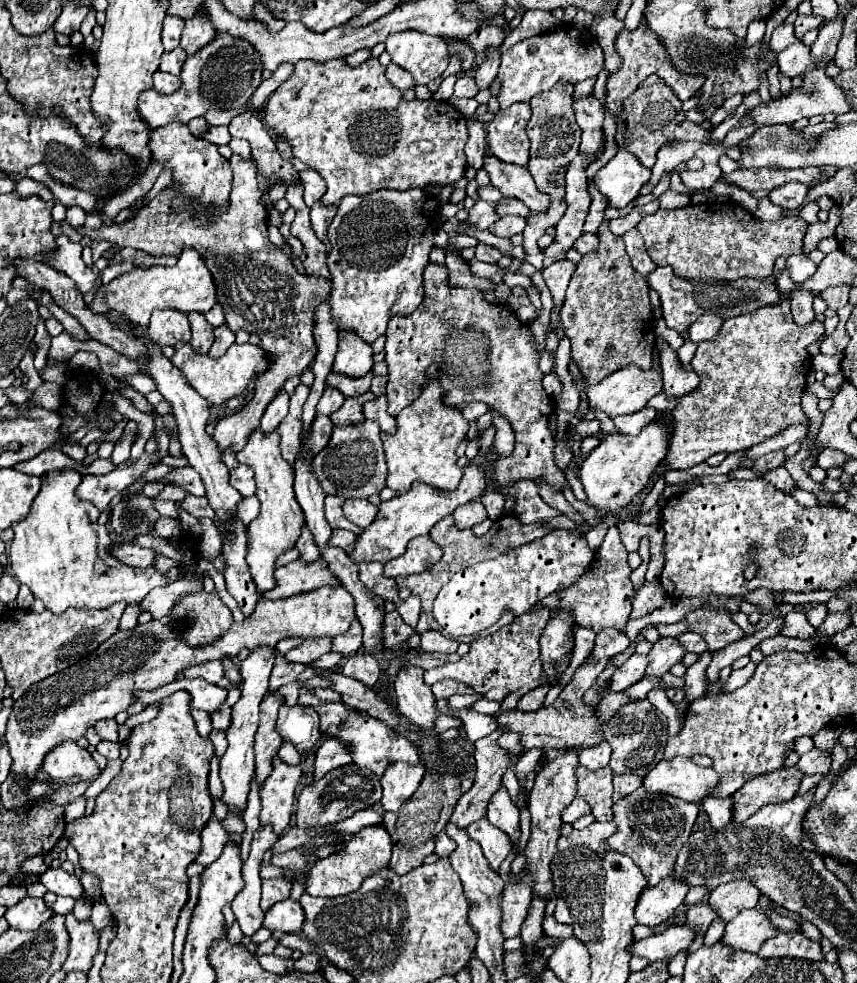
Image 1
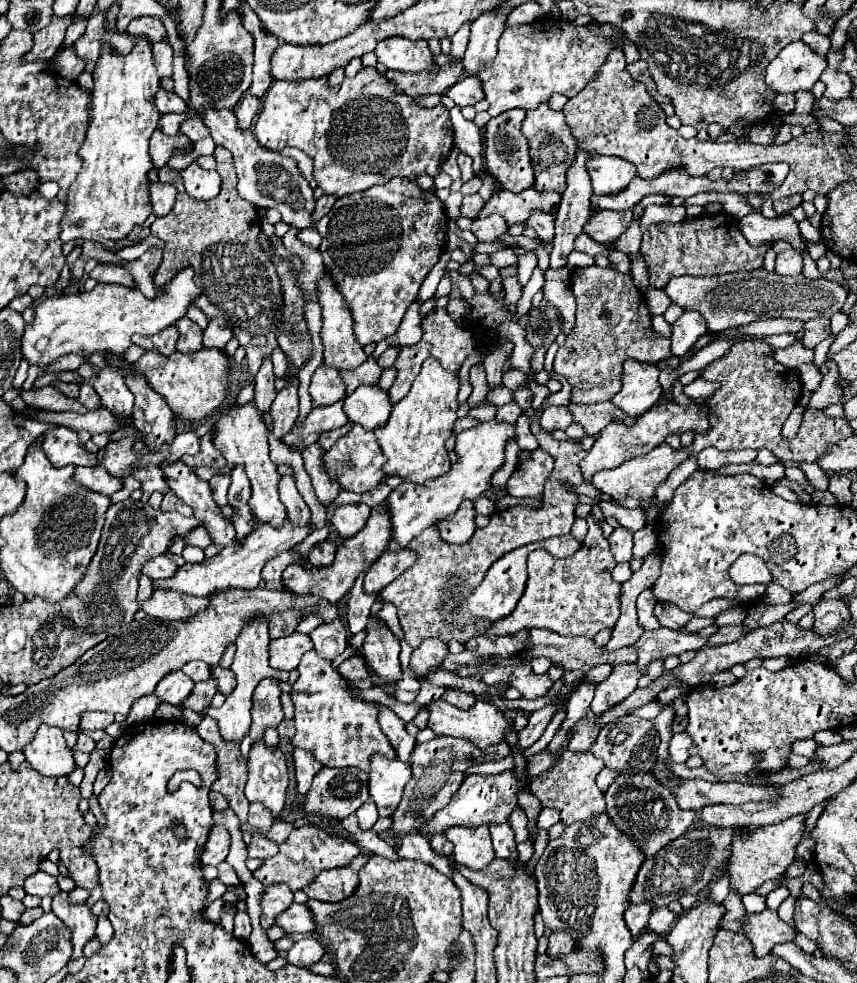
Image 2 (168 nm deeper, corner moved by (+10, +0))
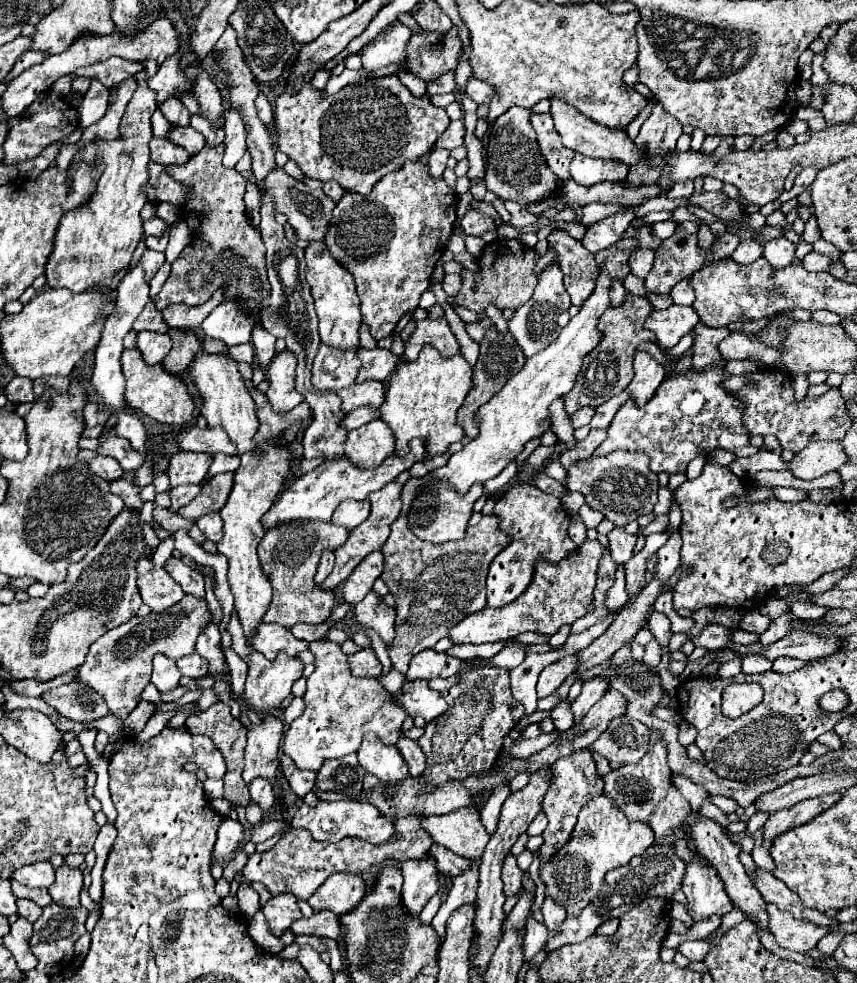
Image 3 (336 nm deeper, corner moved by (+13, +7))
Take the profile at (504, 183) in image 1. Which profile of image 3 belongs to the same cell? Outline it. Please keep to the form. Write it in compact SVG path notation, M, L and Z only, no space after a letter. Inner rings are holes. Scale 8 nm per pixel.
M561 228L553 230L547 240L549 240L549 248L555 250L559 264L563 266L563 276L565 276L563 282L567 294L571 296L571 302L575 306L581 306L595 290L599 264L579 240L571 238Z

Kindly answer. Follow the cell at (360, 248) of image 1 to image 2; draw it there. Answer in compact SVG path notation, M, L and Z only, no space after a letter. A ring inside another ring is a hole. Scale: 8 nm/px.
M394 177L384 185L374 185L362 193L352 193L338 199L332 211L322 217L314 227L322 235L320 253L324 265L330 269L332 279L336 281L340 293L344 295L352 311L354 333L358 343L378 343L384 337L394 335L400 327L406 309L416 299L422 281L426 279L428 271L438 263L446 247L448 217L436 191L424 191L418 187L416 181L406 181L406 177Z

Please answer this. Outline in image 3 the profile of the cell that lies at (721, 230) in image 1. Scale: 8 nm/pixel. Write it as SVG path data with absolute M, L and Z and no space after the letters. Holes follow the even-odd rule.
M677 230L655 250L655 264L645 278L647 292L669 294L671 288L707 264L711 250L699 246L697 234Z

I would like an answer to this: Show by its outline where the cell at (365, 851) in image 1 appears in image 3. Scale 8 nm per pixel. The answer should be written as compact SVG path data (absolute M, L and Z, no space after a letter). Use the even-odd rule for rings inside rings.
M337 872L323 886L315 890L315 894L307 900L313 910L333 910L337 916L353 910L365 894L365 882L361 874L345 874Z

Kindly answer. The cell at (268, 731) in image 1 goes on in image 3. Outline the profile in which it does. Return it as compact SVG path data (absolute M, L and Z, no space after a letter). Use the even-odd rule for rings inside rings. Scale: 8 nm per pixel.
M235 612L231 616L231 622L227 624L227 632L233 636L233 650L247 662L249 672L247 672L247 682L245 682L245 702L261 712L271 712L281 708L281 702L285 696L291 694L291 686L293 682L301 676L303 672L303 664L287 654L279 654L279 658L275 660L267 660L263 654L259 654L257 650L253 650L251 646L247 646L247 642L243 642L243 630L239 630L239 622L235 622Z

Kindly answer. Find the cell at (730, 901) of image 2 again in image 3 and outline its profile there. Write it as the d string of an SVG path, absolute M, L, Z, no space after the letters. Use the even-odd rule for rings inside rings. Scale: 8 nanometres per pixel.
M745 832L732 834L730 833L729 838L732 842L737 842L742 850L752 851L754 847L754 839L751 835Z

